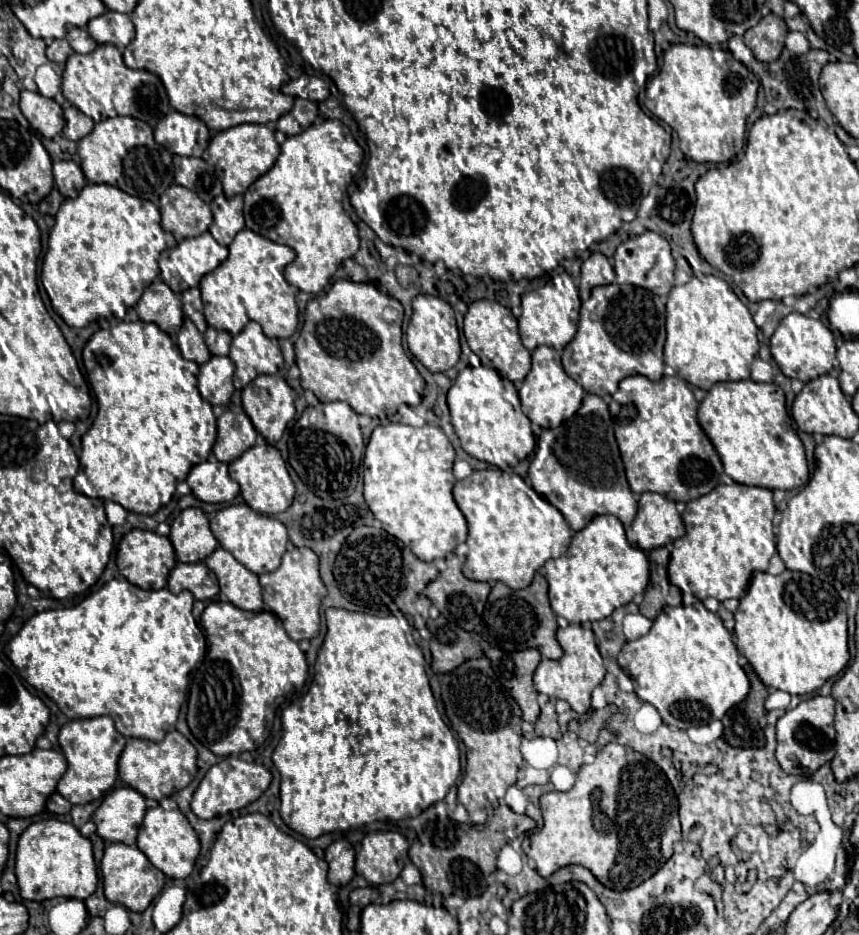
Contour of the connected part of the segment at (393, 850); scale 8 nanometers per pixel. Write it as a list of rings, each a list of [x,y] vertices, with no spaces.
[[[397,831],[369,833],[361,841],[361,851],[355,857],[355,871],[371,885],[393,883],[409,861],[409,843]]]

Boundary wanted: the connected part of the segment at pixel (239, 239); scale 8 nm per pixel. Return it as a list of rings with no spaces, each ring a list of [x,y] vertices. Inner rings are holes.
[[[251,229],[239,231],[229,245],[229,257],[199,283],[203,313],[209,327],[235,335],[243,329],[243,325],[247,325],[247,319],[251,319],[257,321],[263,327],[263,333],[271,339],[291,337],[299,323],[298,290],[285,281],[283,269],[293,259],[295,251],[291,247],[273,243]]]

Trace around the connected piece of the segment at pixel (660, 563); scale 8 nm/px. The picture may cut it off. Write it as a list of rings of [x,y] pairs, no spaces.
[[[667,547],[653,549],[649,553],[649,563],[651,563],[650,580],[645,589],[645,599],[639,605],[639,611],[645,617],[655,619],[664,606],[680,605],[682,594],[680,589],[672,585],[668,579],[669,551]]]

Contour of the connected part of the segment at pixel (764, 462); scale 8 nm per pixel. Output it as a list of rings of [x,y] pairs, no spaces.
[[[725,381],[713,385],[699,405],[697,419],[713,447],[719,451],[725,473],[743,485],[765,489],[795,489],[809,481],[803,443],[785,409],[783,389],[775,383]]]

